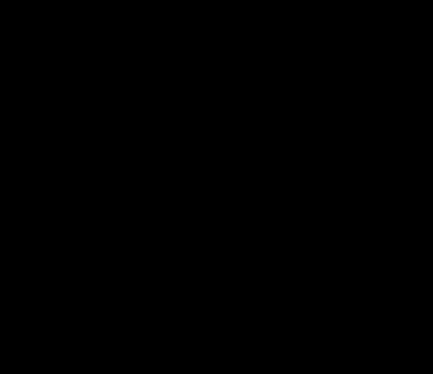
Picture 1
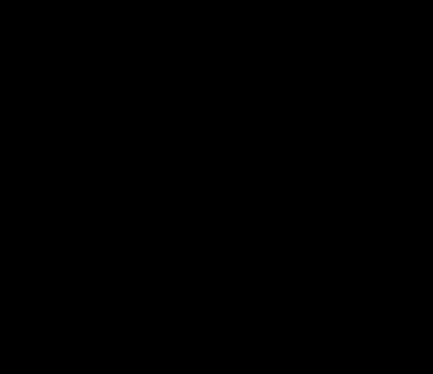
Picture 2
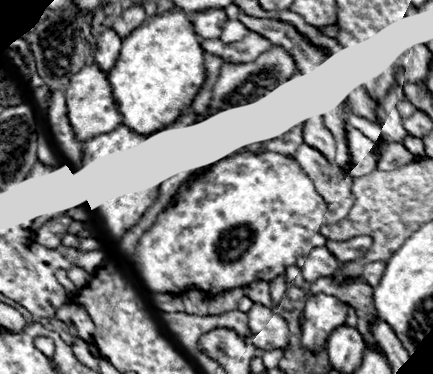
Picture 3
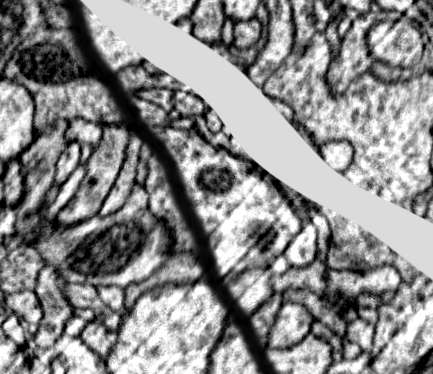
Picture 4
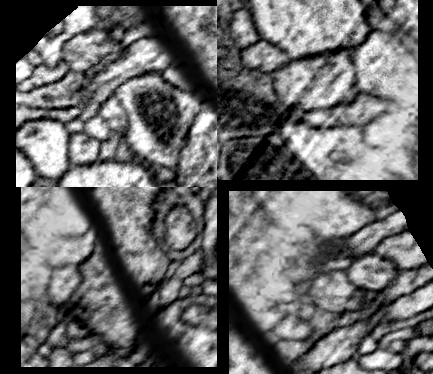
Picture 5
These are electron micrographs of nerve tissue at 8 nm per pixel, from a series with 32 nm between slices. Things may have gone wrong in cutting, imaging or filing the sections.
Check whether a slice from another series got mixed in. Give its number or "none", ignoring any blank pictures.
none

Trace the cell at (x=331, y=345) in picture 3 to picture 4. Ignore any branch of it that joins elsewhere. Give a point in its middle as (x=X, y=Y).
(x=240, y=4)

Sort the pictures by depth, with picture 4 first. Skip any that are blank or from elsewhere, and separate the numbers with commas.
4, 5, 3

